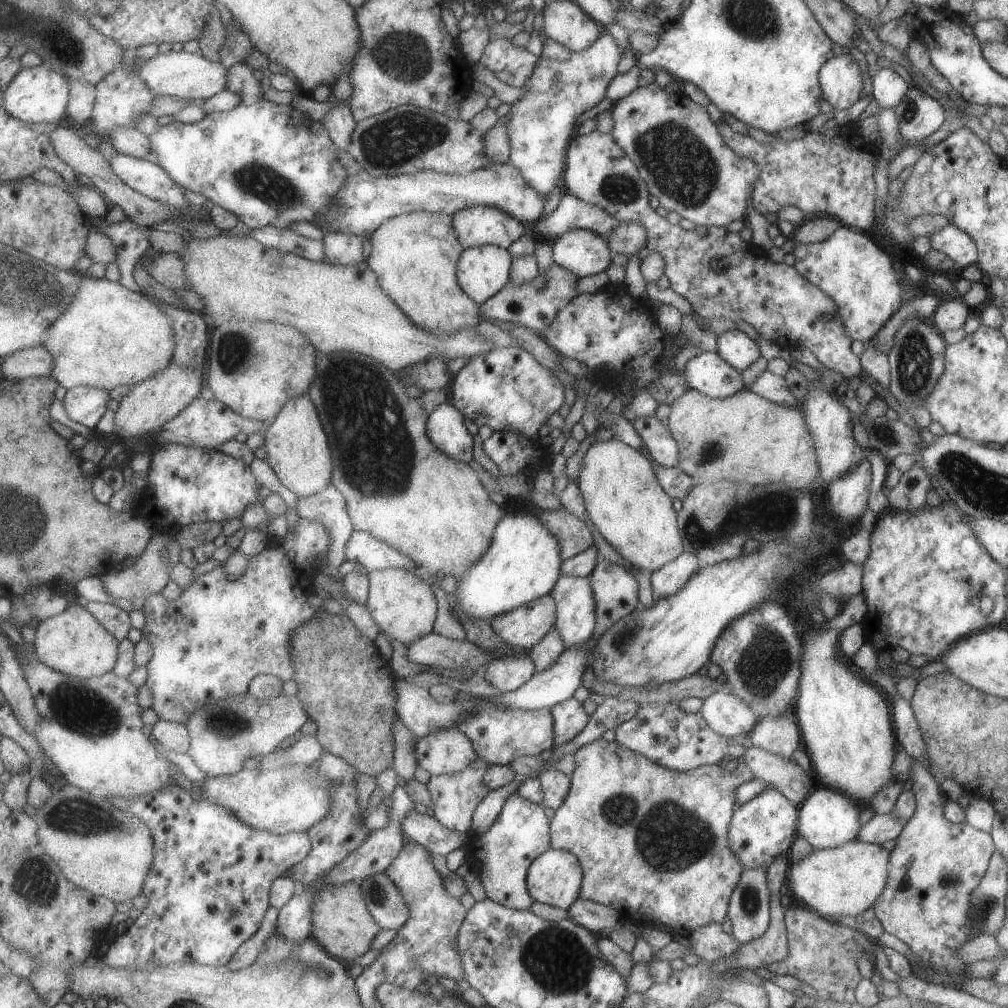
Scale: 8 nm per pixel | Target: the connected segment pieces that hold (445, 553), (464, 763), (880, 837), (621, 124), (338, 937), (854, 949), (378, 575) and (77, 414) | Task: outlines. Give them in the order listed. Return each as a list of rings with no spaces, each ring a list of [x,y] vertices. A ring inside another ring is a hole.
[[[348,351],[332,352],[332,354],[324,356],[318,364],[320,364],[320,366],[330,366],[330,370],[328,370],[326,374],[324,374],[324,372],[320,374],[318,380],[322,380],[322,382],[318,382],[317,380],[310,393],[318,405],[318,410],[322,412],[322,422],[326,424],[326,432],[329,433],[330,442],[333,444],[336,474],[334,474],[332,482],[344,493],[348,502],[349,512],[355,524],[355,529],[357,531],[371,532],[374,536],[385,540],[388,544],[392,544],[396,550],[400,550],[400,552],[408,554],[410,558],[414,558],[419,567],[423,566],[431,570],[433,574],[438,576],[451,574],[460,581],[464,580],[464,578],[468,576],[470,568],[476,566],[476,564],[492,550],[492,544],[494,544],[498,526],[500,526],[500,523],[505,519],[507,512],[510,510],[508,503],[497,504],[494,502],[492,496],[490,496],[490,490],[482,484],[478,472],[476,472],[470,464],[460,462],[460,460],[448,456],[446,452],[442,452],[442,450],[432,442],[432,438],[428,436],[430,414],[428,414],[426,406],[424,406],[419,399],[412,398],[412,396],[408,394],[408,386],[400,380],[400,376],[398,376],[395,370],[382,364],[382,361],[374,360],[371,356],[354,354],[354,352]]]
[[[438,728],[417,743],[418,764],[433,775],[460,774],[481,754],[462,729]]]
[[[896,810],[884,815],[875,814],[869,822],[862,826],[857,839],[870,844],[884,844],[895,840],[906,826],[907,821],[896,814]]]
[[[656,82],[639,85],[628,96],[618,100],[612,110],[614,128],[612,136],[621,145],[630,160],[637,164],[649,193],[656,196],[667,212],[676,212],[681,218],[691,220],[697,226],[726,227],[736,220],[746,221],[747,200],[754,192],[754,183],[760,176],[760,168],[750,158],[738,156],[730,148],[708,111],[682,91],[668,92]]]
[[[354,880],[344,886],[322,886],[318,890],[314,900],[313,936],[335,957],[347,963],[368,954],[382,929],[368,908],[362,881]]]
[[[793,904],[785,909],[785,923],[789,955],[782,962],[770,964],[763,972],[769,975],[789,974],[808,982],[820,995],[829,993],[838,1000],[844,1000],[844,992],[850,988],[855,990],[863,979],[857,961],[866,956],[866,953],[853,938],[856,930],[836,924],[810,907],[797,908]]]
[[[405,568],[373,570],[369,573],[369,577],[371,596],[367,608],[381,630],[390,638],[396,638],[406,646],[410,646],[420,638],[435,632],[440,604],[429,581],[422,580],[421,576],[412,574]]]
[[[91,386],[70,389],[63,400],[69,418],[96,432],[98,422],[108,412],[112,393]]]

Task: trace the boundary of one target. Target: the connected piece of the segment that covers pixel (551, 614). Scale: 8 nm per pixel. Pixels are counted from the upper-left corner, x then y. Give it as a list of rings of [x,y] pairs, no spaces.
[[[544,595],[512,612],[504,612],[492,620],[492,626],[508,644],[533,649],[550,634],[550,630],[554,630],[559,619],[558,612],[554,595]]]

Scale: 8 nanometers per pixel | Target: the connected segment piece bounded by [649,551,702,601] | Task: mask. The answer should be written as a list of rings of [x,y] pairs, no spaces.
[[[683,551],[676,560],[671,560],[662,568],[654,570],[649,579],[654,600],[662,600],[666,596],[676,594],[680,588],[686,586],[686,582],[700,566],[702,564],[696,558],[696,554]]]

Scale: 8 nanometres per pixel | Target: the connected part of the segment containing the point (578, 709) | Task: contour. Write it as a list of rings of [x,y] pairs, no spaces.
[[[574,697],[553,708],[556,719],[556,747],[564,746],[588,726],[588,714],[584,706]]]

